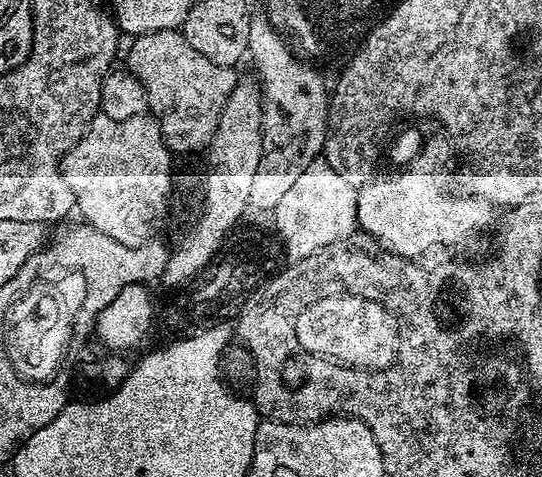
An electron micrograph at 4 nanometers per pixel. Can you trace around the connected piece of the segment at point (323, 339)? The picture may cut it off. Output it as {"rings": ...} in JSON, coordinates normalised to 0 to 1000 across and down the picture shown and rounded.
{"rings":[[[607,621],[559,646],[542,671],[541,711],[559,740],[574,748],[600,751],[640,774],[673,776],[683,784],[718,774],[729,761],[734,736],[734,698],[712,652],[659,621]]]}

